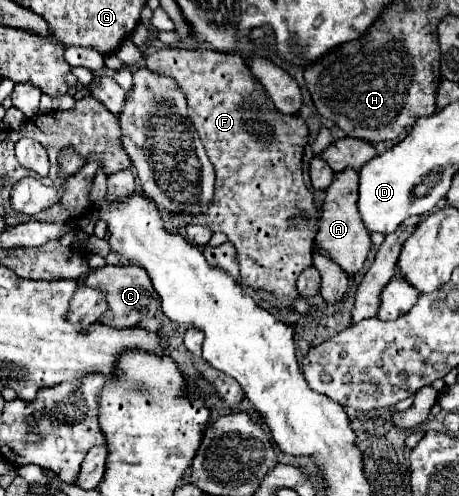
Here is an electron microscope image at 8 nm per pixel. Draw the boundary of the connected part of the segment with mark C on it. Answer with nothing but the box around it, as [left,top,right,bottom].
[84,264,160,326]

